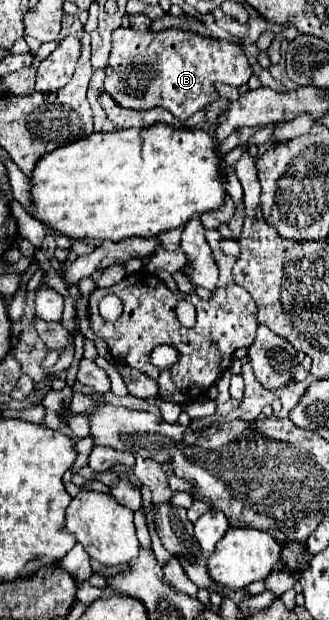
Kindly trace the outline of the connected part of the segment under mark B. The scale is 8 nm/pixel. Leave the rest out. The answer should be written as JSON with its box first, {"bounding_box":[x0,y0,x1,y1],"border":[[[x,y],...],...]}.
{"bounding_box":[105,27,253,123],"border":[[[119,27],[113,33],[113,49],[107,63],[105,91],[121,107],[137,111],[163,107],[171,111],[175,119],[185,123],[199,109],[213,103],[213,95],[217,95],[217,81],[239,87],[247,83],[251,75],[253,69],[243,49],[229,41],[203,37],[185,29],[135,33],[131,29]]]}

